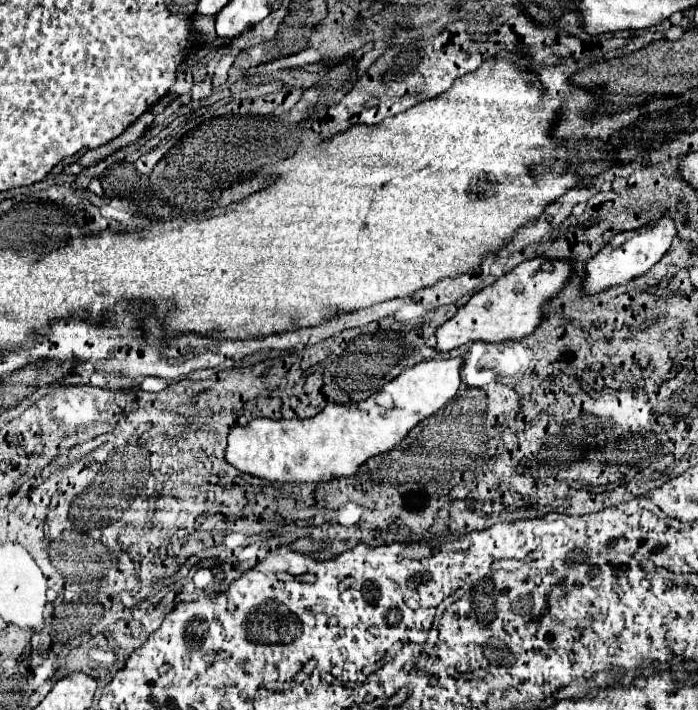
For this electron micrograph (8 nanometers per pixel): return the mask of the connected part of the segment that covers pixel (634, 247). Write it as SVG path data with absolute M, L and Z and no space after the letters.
M663 217L651 227L641 227L635 231L625 231L615 237L611 237L601 251L597 251L591 259L585 261L585 277L581 285L583 295L597 295L605 289L623 285L643 273L647 273L661 257L667 253L671 243L675 241L675 225L671 219Z

